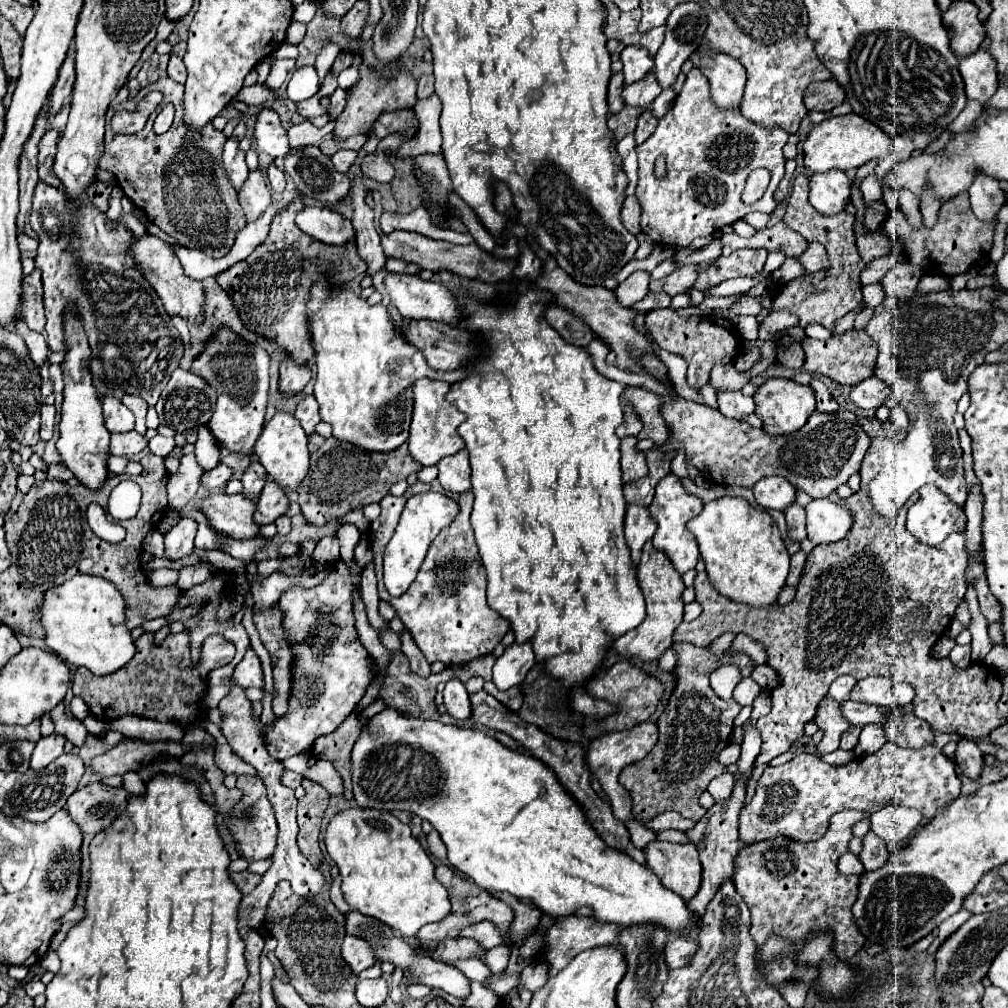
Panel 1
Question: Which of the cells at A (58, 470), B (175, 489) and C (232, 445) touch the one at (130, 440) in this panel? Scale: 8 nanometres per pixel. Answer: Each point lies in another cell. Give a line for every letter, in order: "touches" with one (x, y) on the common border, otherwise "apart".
A: apart
B: apart
C: apart

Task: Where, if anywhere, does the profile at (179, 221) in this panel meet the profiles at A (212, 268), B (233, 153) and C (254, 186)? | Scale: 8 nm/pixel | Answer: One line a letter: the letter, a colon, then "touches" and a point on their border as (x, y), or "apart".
A: touches (201, 250)
B: touches (225, 169)
C: touches (241, 207)

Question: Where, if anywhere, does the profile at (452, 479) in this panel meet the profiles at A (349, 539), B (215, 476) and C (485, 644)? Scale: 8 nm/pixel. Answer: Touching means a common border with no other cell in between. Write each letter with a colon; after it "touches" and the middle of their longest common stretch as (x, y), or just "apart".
A: apart
B: apart
C: touches (450, 491)

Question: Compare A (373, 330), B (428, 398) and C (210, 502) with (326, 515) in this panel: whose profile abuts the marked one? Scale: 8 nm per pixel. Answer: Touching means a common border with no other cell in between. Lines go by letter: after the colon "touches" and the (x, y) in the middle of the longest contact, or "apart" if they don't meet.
A: touches (366, 448)
B: touches (412, 456)
C: apart

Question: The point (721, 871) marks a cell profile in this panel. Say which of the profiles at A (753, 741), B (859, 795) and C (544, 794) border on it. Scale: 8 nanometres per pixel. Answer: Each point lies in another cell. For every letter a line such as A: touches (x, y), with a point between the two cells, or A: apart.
A: touches (742, 774)
B: touches (738, 824)
C: touches (691, 911)

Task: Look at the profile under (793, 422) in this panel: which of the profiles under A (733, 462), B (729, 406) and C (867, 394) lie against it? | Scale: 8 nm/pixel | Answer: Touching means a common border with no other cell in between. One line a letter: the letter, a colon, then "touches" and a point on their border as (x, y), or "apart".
A: touches (790, 432)
B: touches (754, 404)
C: apart

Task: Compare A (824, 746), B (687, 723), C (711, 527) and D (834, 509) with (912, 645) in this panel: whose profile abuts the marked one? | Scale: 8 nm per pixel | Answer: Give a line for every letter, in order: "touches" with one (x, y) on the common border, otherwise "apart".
A: touches (818, 705)
B: touches (690, 643)
C: touches (732, 598)
D: touches (847, 531)

